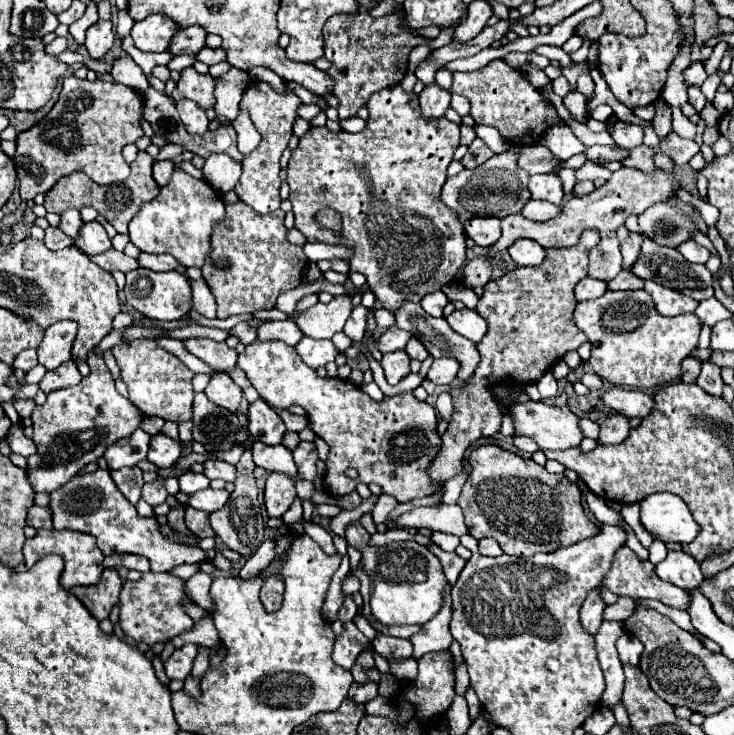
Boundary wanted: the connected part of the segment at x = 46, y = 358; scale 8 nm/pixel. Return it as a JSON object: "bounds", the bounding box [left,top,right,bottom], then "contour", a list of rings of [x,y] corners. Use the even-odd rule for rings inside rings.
{"bounds":[39,321,77,371],"contour":[[[57,321],[45,329],[45,339],[39,345],[39,363],[43,363],[49,371],[57,369],[61,363],[71,359],[71,349],[77,335],[75,321]]]}

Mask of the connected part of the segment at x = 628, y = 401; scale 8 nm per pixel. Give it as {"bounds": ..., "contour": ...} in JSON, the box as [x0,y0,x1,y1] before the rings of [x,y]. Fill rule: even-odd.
{"bounds":[601,387,653,419],"contour":[[[609,387],[601,397],[601,403],[615,409],[621,415],[639,417],[643,419],[645,415],[651,413],[653,407],[653,397],[639,391],[639,389],[627,389],[627,387]]]}

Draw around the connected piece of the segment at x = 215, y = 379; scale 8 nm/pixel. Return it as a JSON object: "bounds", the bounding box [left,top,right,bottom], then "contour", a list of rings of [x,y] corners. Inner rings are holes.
{"bounds":[205,373,243,413],"contour":[[[223,373],[211,375],[211,381],[205,389],[205,395],[213,403],[219,403],[219,407],[225,407],[231,413],[235,413],[239,409],[239,403],[241,403],[241,397],[243,397],[243,393],[235,385],[235,381],[229,375],[223,375]]]}

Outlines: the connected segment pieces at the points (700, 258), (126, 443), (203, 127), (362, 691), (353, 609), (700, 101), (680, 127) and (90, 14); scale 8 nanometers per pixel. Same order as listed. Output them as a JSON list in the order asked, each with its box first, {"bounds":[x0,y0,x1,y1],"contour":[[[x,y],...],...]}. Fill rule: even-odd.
[{"bounds":[679,241,711,263],"contour":[[[691,241],[691,243],[683,243],[683,247],[679,247],[679,253],[683,257],[687,257],[689,263],[707,263],[707,259],[711,257],[709,249],[705,249],[703,245]]]},{"bounds":[105,429,151,471],"contour":[[[139,429],[131,437],[119,439],[119,443],[113,443],[111,447],[107,447],[105,459],[109,469],[117,471],[123,467],[135,467],[141,459],[147,457],[149,441],[151,441],[151,435]]]},{"bounds":[175,99,209,135],"contour":[[[177,99],[175,107],[179,111],[179,117],[181,117],[185,129],[191,135],[203,135],[203,133],[207,133],[209,121],[207,121],[205,111],[197,103],[191,103],[189,99]]]},{"bounds":[347,681,379,703],"contour":[[[367,681],[367,683],[353,683],[349,693],[347,693],[347,699],[353,699],[355,703],[367,703],[371,699],[375,699],[379,693],[377,693],[377,683],[375,681]]]},{"bounds":[337,595,357,623],"contour":[[[345,595],[345,603],[343,603],[343,607],[339,609],[337,619],[343,621],[343,623],[347,623],[347,621],[353,621],[355,615],[357,615],[357,605],[353,603],[353,599],[351,599],[349,595]]]},{"bounds":[687,85,705,113],"contour":[[[691,85],[689,89],[687,89],[687,93],[689,93],[689,103],[697,109],[697,113],[703,109],[703,105],[705,105],[705,95],[703,95],[703,91],[701,91],[701,87],[695,87],[695,85]]]},{"bounds":[673,107,697,139],"contour":[[[673,107],[673,129],[675,129],[675,133],[679,133],[679,135],[683,135],[683,137],[693,139],[693,137],[695,137],[695,131],[697,131],[697,125],[691,123],[691,121],[681,113],[681,109]]]},{"bounds":[69,1,97,43],"contour":[[[91,1],[91,3],[87,5],[85,15],[83,15],[81,19],[77,19],[77,21],[69,27],[69,33],[73,35],[73,39],[75,39],[77,43],[83,43],[83,41],[85,41],[85,31],[87,31],[93,23],[97,23],[97,5]]]}]

